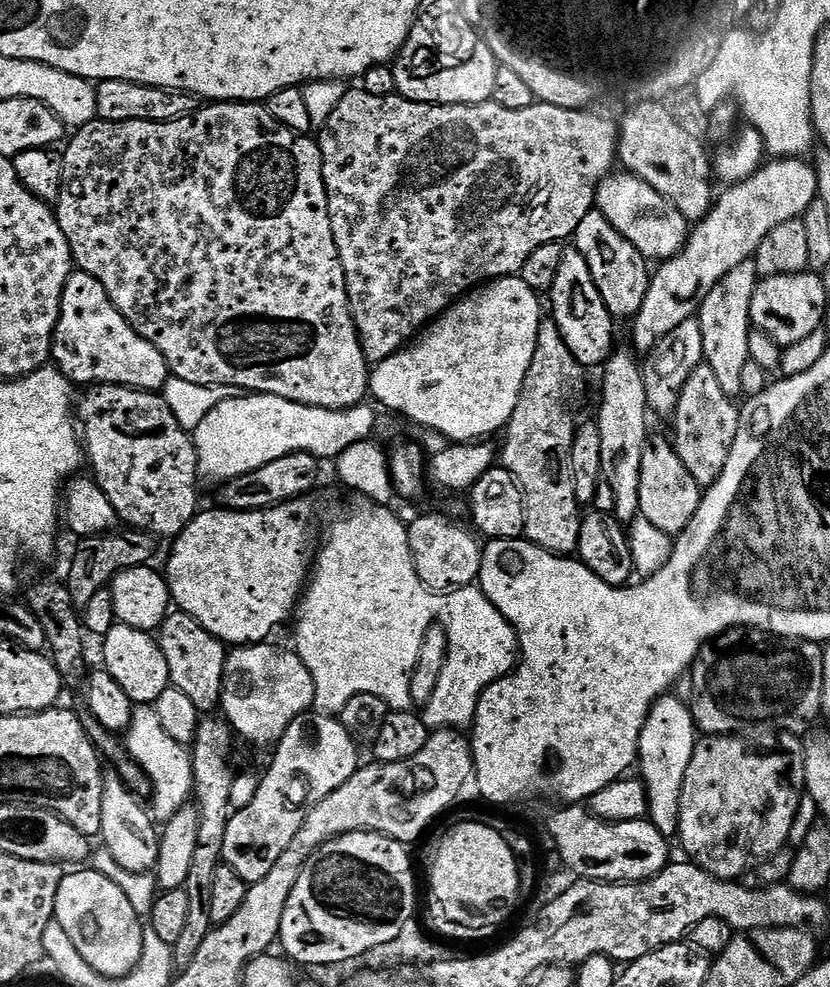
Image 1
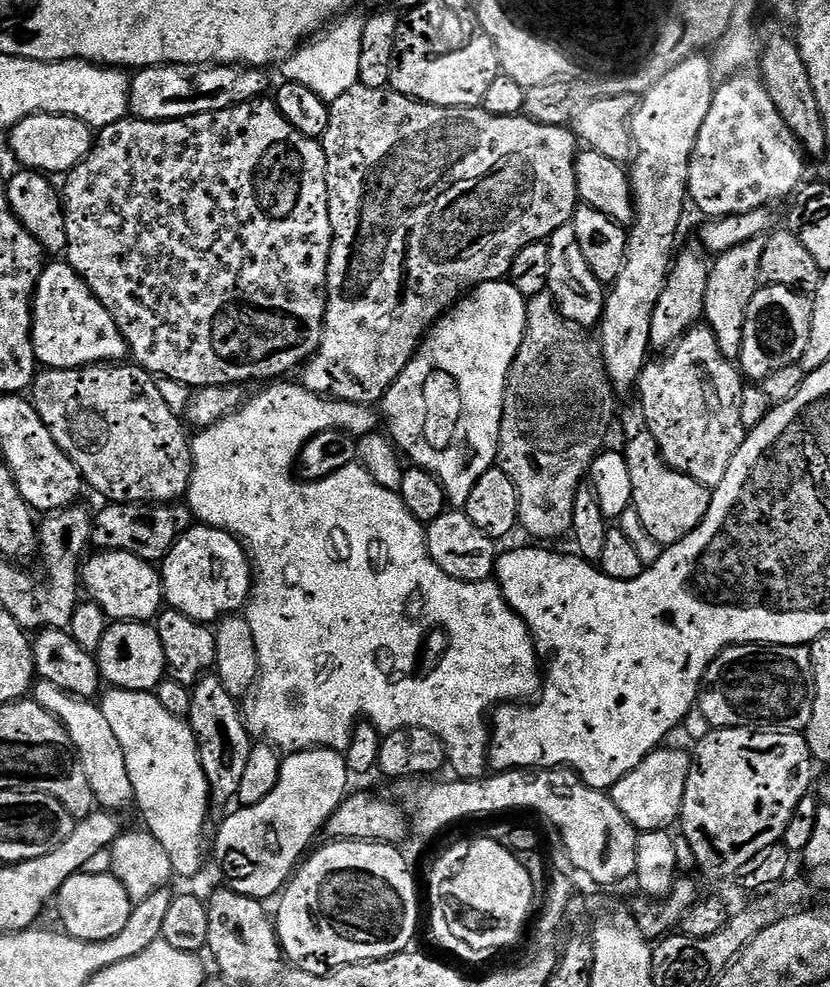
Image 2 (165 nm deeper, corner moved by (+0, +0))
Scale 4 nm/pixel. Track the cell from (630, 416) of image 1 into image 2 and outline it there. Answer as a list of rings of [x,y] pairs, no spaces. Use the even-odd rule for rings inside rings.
[[[693,54],[678,66],[674,66],[674,70],[670,70],[642,96],[636,105],[636,113],[632,116],[634,155],[630,161],[630,183],[634,215],[630,221],[628,249],[624,255],[624,265],[618,278],[607,289],[604,316],[598,325],[598,339],[602,346],[606,370],[609,378],[612,379],[613,389],[620,394],[623,394],[627,388],[635,389],[639,385],[644,365],[650,359],[650,322],[654,314],[654,306],[658,306],[658,298],[668,280],[668,270],[672,266],[674,253],[678,248],[676,235],[680,232],[680,219],[684,216],[684,204],[686,208],[689,203],[690,158],[694,150],[694,142],[698,142],[698,130],[702,130],[702,122],[706,122],[706,114],[710,114],[710,102],[716,92],[716,84],[712,75],[712,61],[707,55],[700,55],[704,54]]]

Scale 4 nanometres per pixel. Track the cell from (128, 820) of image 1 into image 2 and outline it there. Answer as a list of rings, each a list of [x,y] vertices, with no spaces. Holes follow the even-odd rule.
[[[37,679],[34,684],[34,699],[52,716],[64,723],[70,734],[76,753],[80,756],[82,770],[90,778],[90,790],[94,790],[97,805],[104,810],[121,810],[134,800],[134,786],[130,786],[130,770],[126,770],[126,754],[122,754],[122,745],[114,735],[106,714],[102,714],[99,703],[88,698],[72,696],[63,692],[54,682]]]

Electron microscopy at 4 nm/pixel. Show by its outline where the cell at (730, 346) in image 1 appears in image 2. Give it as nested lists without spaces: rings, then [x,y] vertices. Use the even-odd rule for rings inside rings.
[[[756,236],[719,253],[711,261],[708,270],[704,320],[708,328],[714,330],[714,338],[718,338],[718,347],[722,349],[722,354],[726,354],[726,358],[733,362],[740,358],[742,330],[746,326],[746,310],[750,306],[750,298],[754,298],[756,289],[761,287],[762,250],[766,250],[766,239],[764,236]]]

